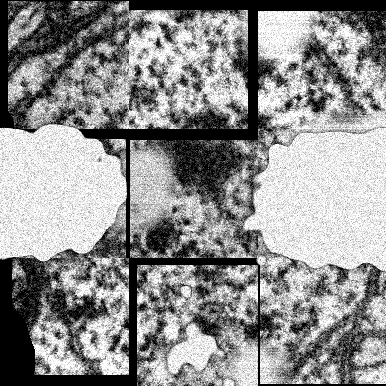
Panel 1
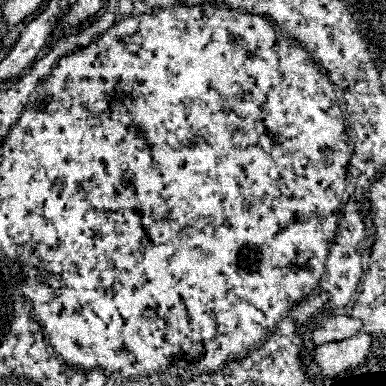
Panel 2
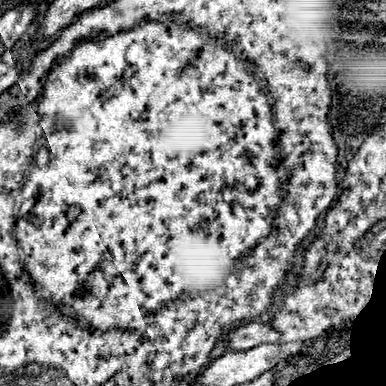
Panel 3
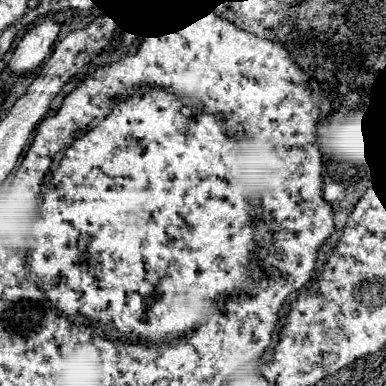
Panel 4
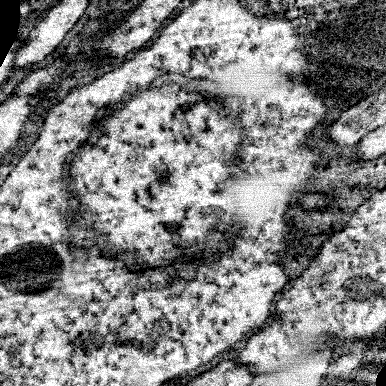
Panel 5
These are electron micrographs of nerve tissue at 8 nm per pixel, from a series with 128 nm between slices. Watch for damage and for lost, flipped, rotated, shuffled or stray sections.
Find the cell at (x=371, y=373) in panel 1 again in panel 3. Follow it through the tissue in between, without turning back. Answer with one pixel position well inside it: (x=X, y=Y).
(x=236, y=368)

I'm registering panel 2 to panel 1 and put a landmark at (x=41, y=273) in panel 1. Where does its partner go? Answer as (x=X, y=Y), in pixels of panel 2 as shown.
(x=3, y=278)

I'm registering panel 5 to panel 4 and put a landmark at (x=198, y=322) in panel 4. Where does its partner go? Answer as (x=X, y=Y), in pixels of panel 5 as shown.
(x=205, y=295)

